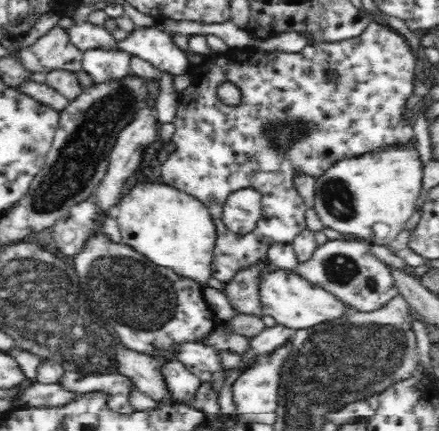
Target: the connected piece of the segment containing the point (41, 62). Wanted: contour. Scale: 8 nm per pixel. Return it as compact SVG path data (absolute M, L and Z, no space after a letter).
M56 25L33 45L21 47L20 60L32 72L47 74L53 69L65 69L76 73L82 70L82 54L68 29Z

